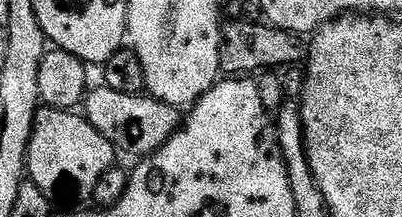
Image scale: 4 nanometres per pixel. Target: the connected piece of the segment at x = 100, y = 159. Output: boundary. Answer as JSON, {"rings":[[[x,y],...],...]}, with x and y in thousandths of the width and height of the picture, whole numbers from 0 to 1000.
{"rings":[[[104,488],[87,539],[72,654],[67,806],[119,908],[137,908],[149,880],[226,889],[236,853],[246,853],[246,816],[286,760],[281,714],[281,659],[266,650],[209,525],[182,502]]]}

